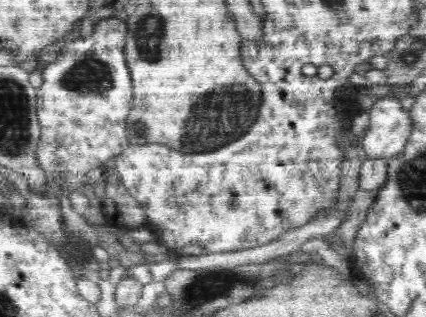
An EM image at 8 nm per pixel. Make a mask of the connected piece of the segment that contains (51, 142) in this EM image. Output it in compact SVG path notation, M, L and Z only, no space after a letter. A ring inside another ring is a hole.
M117 17L98 20L92 34L79 36L62 47L57 59L43 68L42 84L36 89L37 117L41 137L37 146L38 167L42 168L48 184L40 194L42 197L70 197L70 193L82 191L87 179L85 175L95 167L104 166L107 160L117 157L128 145L126 120L133 107L133 84L125 59L124 45L127 37L127 23ZM57 176L60 184L56 184Z

